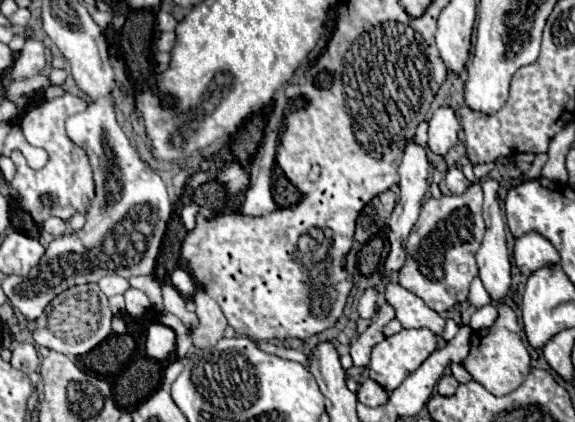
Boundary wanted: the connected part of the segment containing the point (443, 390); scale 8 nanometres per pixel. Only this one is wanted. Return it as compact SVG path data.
M445 374L445 376L439 380L439 384L437 384L437 394L439 394L439 396L453 396L455 390L457 390L457 386L459 386L459 382L457 382L451 374Z

